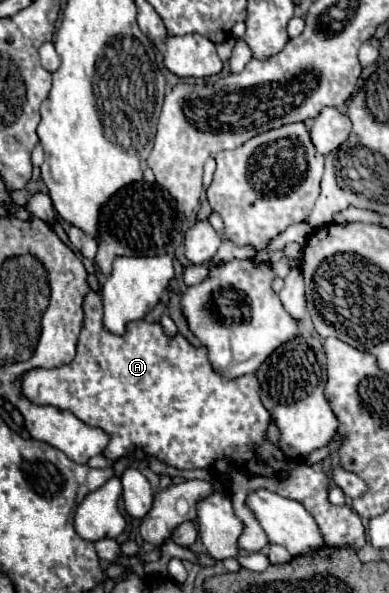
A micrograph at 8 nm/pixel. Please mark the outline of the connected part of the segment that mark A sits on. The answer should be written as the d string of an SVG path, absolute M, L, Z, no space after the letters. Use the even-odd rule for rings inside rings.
M90 291L84 297L84 325L78 339L78 351L70 365L56 367L56 369L32 369L22 379L24 395L38 405L54 405L58 409L68 409L80 421L100 427L110 435L110 443L106 445L104 457L116 461L128 455L134 449L144 451L166 465L176 469L210 469L228 485L232 505L236 515L244 521L244 533L238 539L240 549L246 551L260 551L268 545L266 533L262 531L258 519L250 507L246 507L246 499L250 491L256 489L270 489L278 491L288 499L294 499L306 507L306 511L316 519L324 543L328 547L350 547L354 551L364 547L364 525L358 515L346 505L332 505L328 501L328 475L322 469L322 463L308 465L304 459L290 459L278 443L268 441L266 429L270 425L270 413L262 407L262 399L258 395L258 377L256 375L242 375L236 379L224 379L218 375L208 361L206 347L194 347L184 335L166 335L160 323L146 323L136 321L128 325L126 335L116 337L102 327L102 301L96 291ZM246 459L256 459L258 471L252 473L246 469Z

